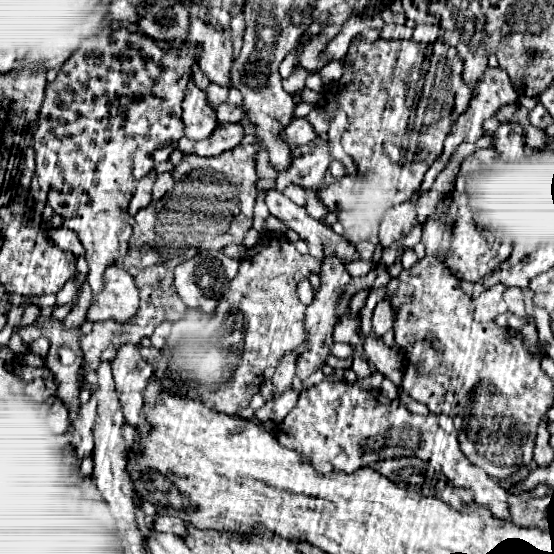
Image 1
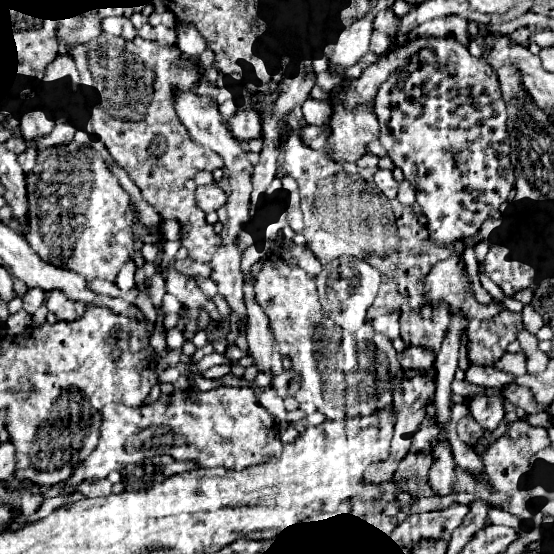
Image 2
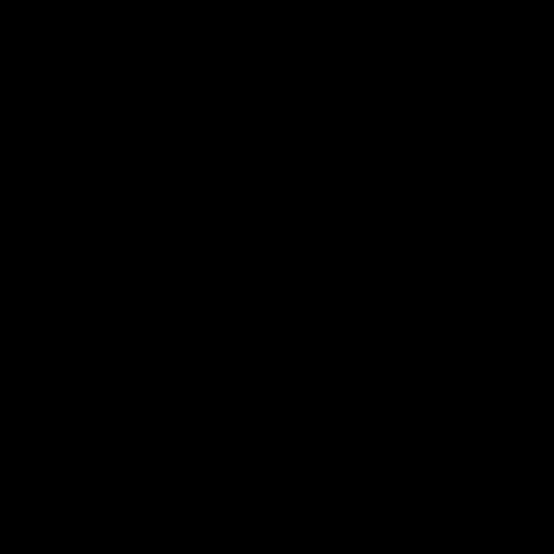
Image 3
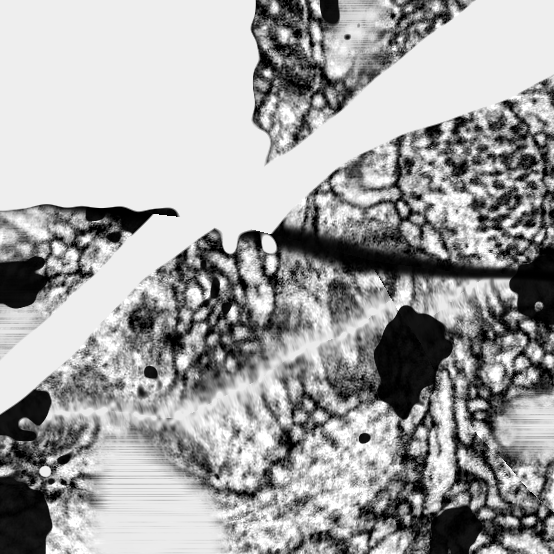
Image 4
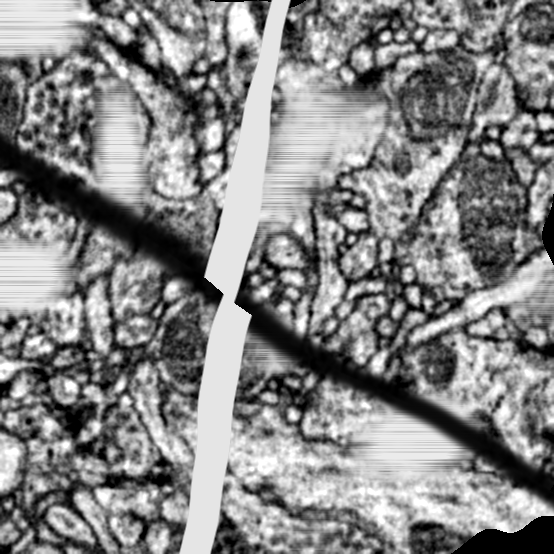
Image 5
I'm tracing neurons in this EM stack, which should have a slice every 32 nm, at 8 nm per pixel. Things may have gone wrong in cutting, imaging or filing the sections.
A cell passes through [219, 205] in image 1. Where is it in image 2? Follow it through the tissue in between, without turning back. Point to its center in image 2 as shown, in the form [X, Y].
[343, 214]

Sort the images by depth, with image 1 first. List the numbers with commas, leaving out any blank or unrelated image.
1, 4, 2, 5

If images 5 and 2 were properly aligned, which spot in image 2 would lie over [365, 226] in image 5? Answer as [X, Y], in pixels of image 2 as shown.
[198, 206]

